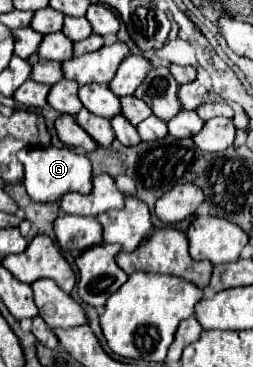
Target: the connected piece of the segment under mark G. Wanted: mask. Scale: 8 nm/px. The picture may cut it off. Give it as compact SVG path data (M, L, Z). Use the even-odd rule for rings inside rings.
M30 147L18 153L18 159L24 165L24 187L32 201L38 203L56 203L62 195L76 191L76 193L90 193L92 191L92 165L86 155L78 155L74 149L68 147Z

